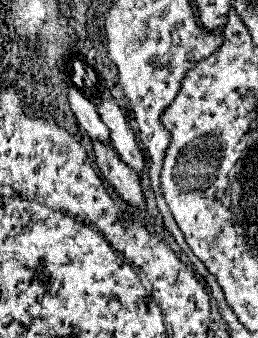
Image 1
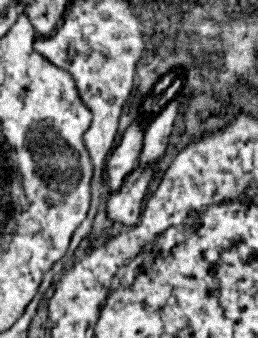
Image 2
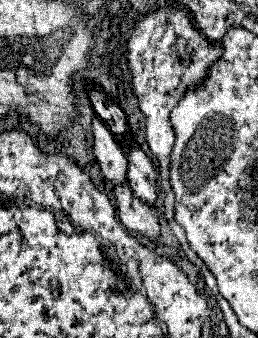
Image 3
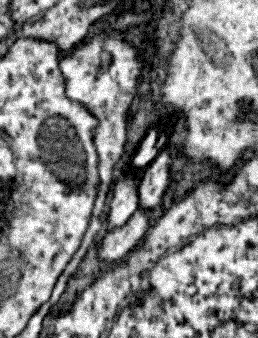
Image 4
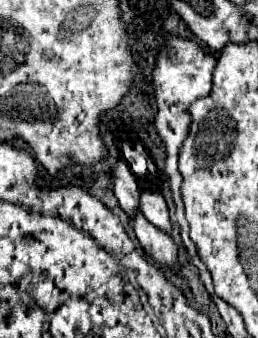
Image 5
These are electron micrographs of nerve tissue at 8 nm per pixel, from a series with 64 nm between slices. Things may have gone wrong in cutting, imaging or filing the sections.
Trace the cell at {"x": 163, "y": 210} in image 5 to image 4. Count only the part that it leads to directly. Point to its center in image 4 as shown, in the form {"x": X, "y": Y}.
{"x": 126, "y": 199}

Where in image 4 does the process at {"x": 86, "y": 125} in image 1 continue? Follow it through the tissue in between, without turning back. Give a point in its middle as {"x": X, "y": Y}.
{"x": 156, "y": 178}

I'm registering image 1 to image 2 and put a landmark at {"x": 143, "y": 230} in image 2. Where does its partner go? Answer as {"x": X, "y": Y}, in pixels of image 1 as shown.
{"x": 114, "y": 230}

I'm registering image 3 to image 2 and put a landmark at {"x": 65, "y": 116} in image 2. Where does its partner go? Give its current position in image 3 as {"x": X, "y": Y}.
{"x": 192, "y": 116}

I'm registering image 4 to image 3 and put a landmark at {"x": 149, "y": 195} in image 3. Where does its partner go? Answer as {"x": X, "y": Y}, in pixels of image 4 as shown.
{"x": 122, "y": 205}

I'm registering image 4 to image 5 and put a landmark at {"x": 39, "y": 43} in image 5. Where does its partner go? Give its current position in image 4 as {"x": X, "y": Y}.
{"x": 240, "y": 58}

